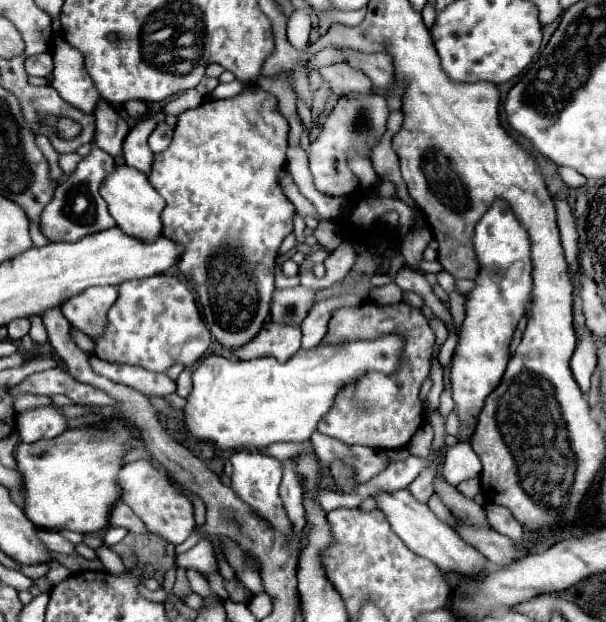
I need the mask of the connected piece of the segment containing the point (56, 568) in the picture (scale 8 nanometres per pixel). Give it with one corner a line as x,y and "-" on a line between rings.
51,561
49,563
49,571
47,571
47,575
45,575
45,579
47,579
47,583
49,585
55,585
55,583
61,583
65,577
69,577
71,573
61,565
61,563
57,563
57,561

